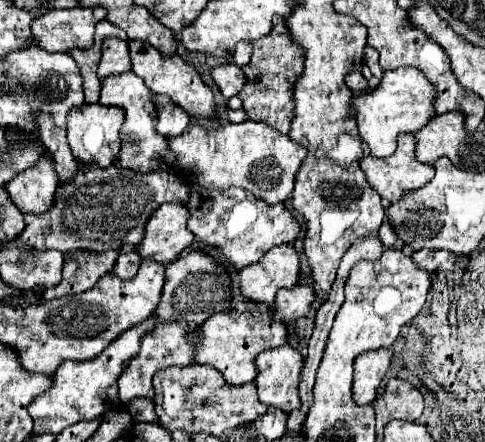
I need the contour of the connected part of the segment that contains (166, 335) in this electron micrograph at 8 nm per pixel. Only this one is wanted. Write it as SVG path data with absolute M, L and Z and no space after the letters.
M169 322L169 326L155 324L151 332L147 332L141 340L141 348L135 358L131 358L129 366L119 376L119 400L121 404L129 404L135 398L153 398L153 384L151 378L157 370L169 368L169 366L189 366L193 362L193 350L189 350L189 344L185 342L185 334L189 332L189 326L181 326L181 322Z

